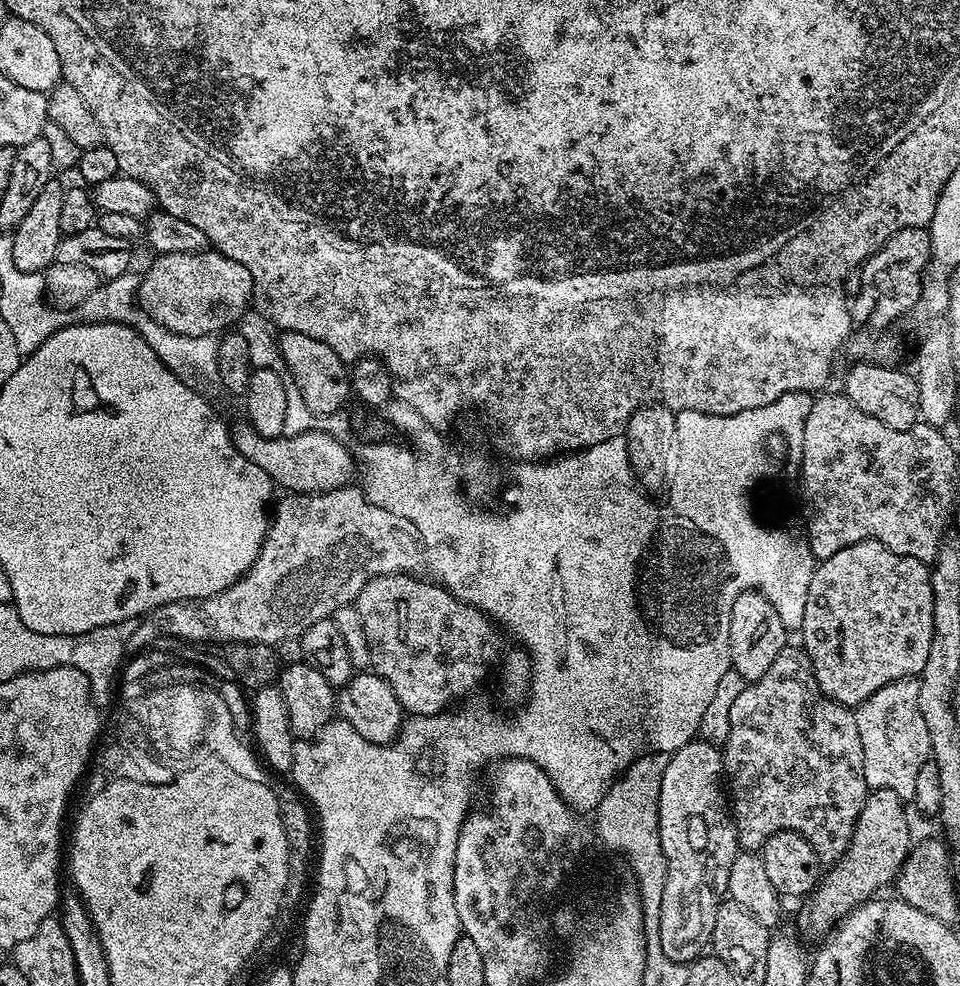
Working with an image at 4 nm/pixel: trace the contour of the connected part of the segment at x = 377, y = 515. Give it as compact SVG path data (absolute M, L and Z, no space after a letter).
M359 487L335 488L329 492L298 492L285 495L283 498L285 500L280 505L278 505L279 503L275 505L274 519L269 523L268 534L264 537L264 543L260 545L260 552L256 555L256 561L253 562L251 568L239 580L235 580L229 588L222 590L218 595L208 596L205 600L179 600L178 602L170 602L169 604L158 606L136 624L136 629L132 635L131 647L133 649L144 648L147 644L152 644L155 640L162 639L163 636L173 636L176 640L189 640L192 644L212 643L216 644L215 646L223 646L226 644L250 642L251 644L277 646L283 639L294 639L301 636L306 629L314 626L314 622L335 617L339 608L356 601L362 586L366 586L366 582L370 582L379 576L394 574L395 572L412 574L417 571L415 568L420 564L422 541L416 534L416 527L406 518L402 518L398 514L390 514L390 510L382 510L378 506L374 506Z

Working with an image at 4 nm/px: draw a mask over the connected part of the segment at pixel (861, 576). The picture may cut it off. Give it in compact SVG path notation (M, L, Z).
M863 540L854 546L846 546L846 550L838 550L838 554L830 554L830 558L819 561L813 567L806 594L806 614L799 617L798 624L800 624L801 634L804 635L802 641L804 653L810 658L814 678L824 694L834 702L849 706L866 702L870 694L874 694L890 682L919 677L920 671L926 666L926 658L930 658L930 640L934 638L934 594L930 590L929 565L918 558L894 554L894 550L882 546L876 540Z

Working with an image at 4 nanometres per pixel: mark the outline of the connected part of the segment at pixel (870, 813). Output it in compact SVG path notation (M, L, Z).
M871 789L862 806L862 814L858 814L858 822L852 827L852 837L848 843L848 849L840 855L839 860L831 865L821 875L819 884L815 890L803 901L800 913L796 916L796 924L800 927L801 937L809 936L810 939L819 941L828 935L848 913L853 912L859 904L865 900L871 900L877 895L879 888L884 888L893 883L899 876L905 860L909 859L908 852L908 816L904 813L905 801L894 794L894 790Z

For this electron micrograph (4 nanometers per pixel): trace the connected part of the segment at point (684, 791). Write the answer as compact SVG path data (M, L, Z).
M697 738L669 755L666 774L662 774L662 790L658 794L658 838L662 842L662 854L665 855L665 862L668 869L666 870L665 885L662 889L660 917L658 918L658 934L660 935L662 952L666 954L666 958L670 958L679 964L691 965L693 961L709 947L712 939L712 931L714 930L714 914L718 914L720 901L727 897L730 865L734 863L734 858L738 851L736 824L734 823L733 817L730 815L729 809L726 807L726 792L722 787L723 771L724 762L721 749L713 744L711 740L701 740Z

